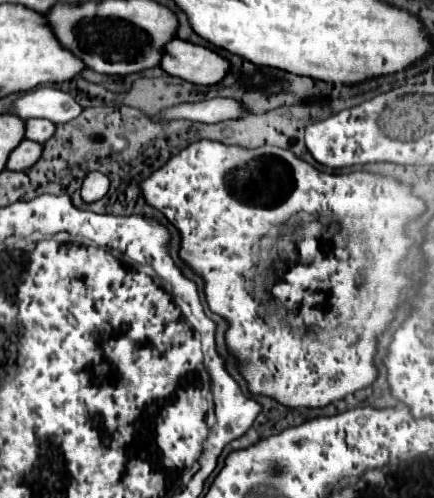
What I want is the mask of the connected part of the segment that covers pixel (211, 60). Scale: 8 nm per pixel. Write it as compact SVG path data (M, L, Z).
M173 39L167 45L161 67L169 75L181 77L189 83L215 85L223 81L231 65L227 59L223 59L219 53L207 47L193 45L181 39Z

